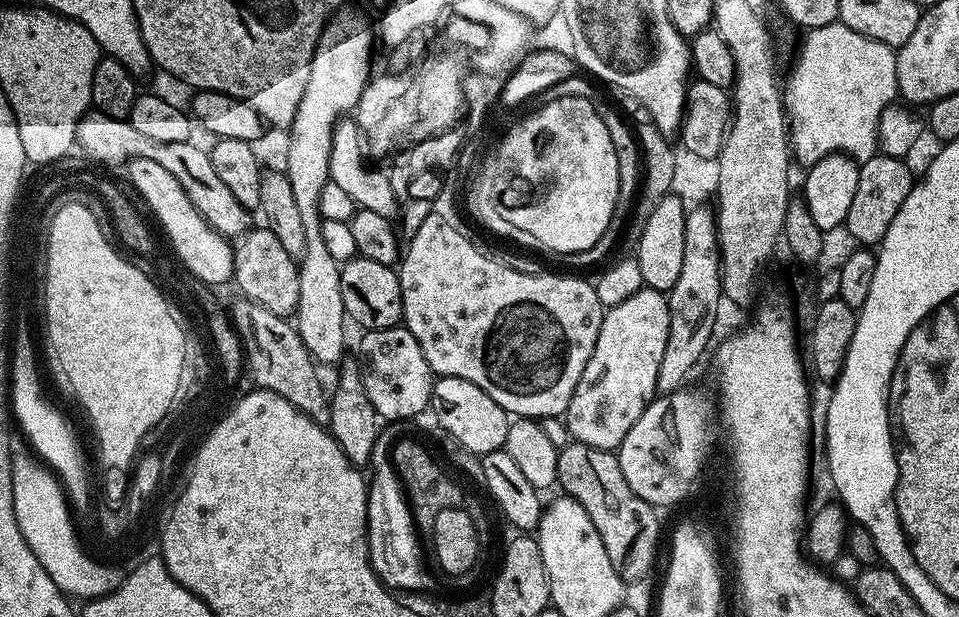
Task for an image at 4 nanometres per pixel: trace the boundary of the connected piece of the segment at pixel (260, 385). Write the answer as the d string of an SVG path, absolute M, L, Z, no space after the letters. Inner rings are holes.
M236 298L230 305L232 327L240 335L240 347L244 350L246 368L252 371L252 380L257 389L273 392L286 402L290 402L302 414L306 414L316 424L325 426L330 422L329 393L320 385L316 373L317 361L306 350L302 338L295 327L285 317L270 314L266 306L255 304L252 300Z

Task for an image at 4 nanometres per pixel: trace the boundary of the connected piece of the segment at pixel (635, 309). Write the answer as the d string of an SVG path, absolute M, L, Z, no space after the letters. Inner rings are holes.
M642 287L626 302L618 302L618 306L607 309L602 318L602 326L598 330L598 342L590 354L590 362L586 362L586 370L582 370L582 378L578 378L578 386L568 403L566 421L572 431L571 439L578 444L595 448L619 449L622 438L630 432L630 426L642 418L649 404L657 395L656 379L658 366L662 366L662 354L666 354L666 342L670 334L670 310L668 297L653 288Z

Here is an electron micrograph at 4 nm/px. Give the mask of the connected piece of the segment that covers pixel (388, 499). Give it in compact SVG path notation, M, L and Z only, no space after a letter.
M407 420L391 421L381 427L376 439L367 485L368 552L372 568L385 587L395 591L430 592L434 590L434 578L424 566L418 529L391 461L392 445L411 433L408 431L412 426L413 423Z

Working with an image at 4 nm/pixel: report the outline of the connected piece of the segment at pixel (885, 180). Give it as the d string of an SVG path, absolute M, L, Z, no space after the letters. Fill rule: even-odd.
M877 154L860 164L858 190L850 202L850 214L846 214L843 222L849 228L857 245L879 245L884 239L886 230L890 230L890 222L894 222L902 202L906 202L913 183L914 177L905 161L898 157Z

